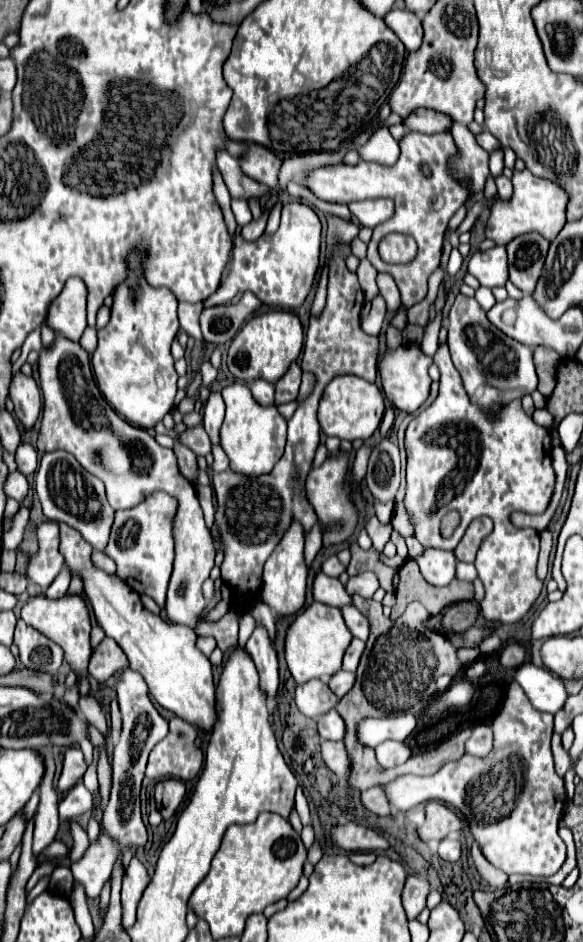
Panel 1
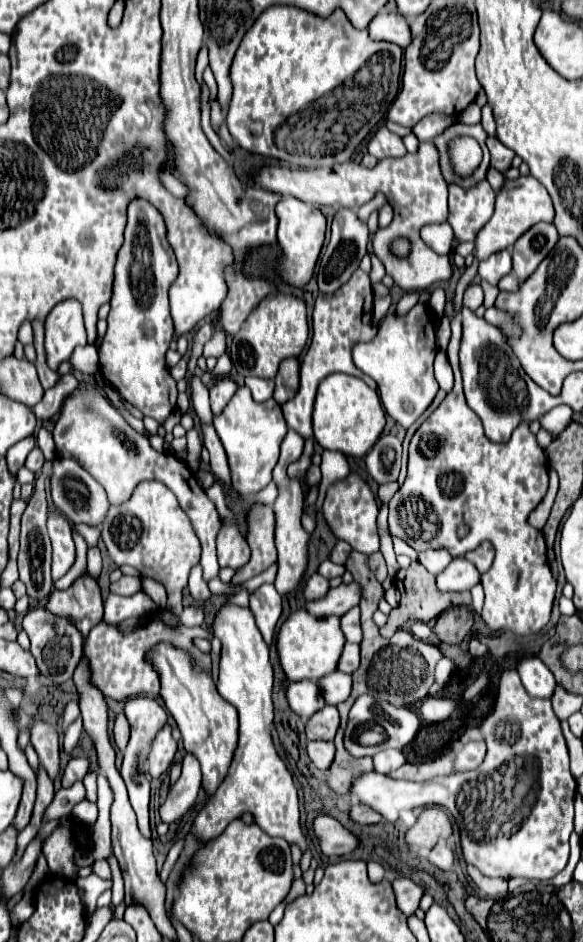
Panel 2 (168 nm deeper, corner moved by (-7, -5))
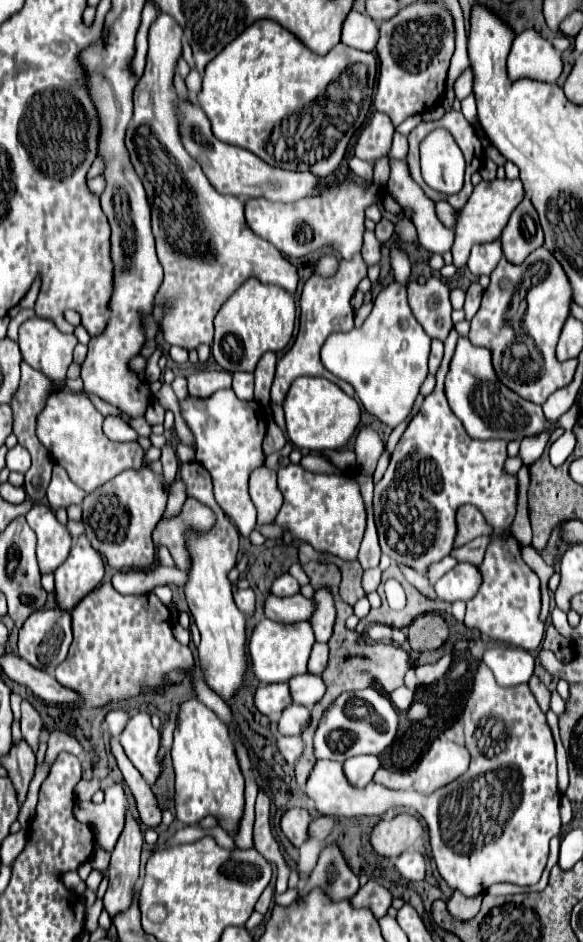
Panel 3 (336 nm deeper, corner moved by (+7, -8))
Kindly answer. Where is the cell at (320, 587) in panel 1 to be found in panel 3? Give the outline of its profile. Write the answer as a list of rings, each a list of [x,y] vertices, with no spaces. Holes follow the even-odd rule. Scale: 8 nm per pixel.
[[[283,574],[271,584],[271,592],[275,596],[293,596],[299,592],[299,584],[297,584],[297,580],[293,580],[293,576]]]

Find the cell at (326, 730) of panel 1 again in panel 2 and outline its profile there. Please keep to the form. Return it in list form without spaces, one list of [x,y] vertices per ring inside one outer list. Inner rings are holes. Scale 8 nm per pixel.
[[[333,705],[321,709],[315,717],[307,723],[307,739],[309,741],[333,741],[339,729],[339,711]]]

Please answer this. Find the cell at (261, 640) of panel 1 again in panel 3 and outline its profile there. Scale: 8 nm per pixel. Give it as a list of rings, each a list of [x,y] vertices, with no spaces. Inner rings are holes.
[[[233,588],[233,598],[235,598],[235,604],[241,612],[245,612],[247,616],[253,614],[255,610],[255,594],[251,588],[247,590],[239,590],[239,588]]]

